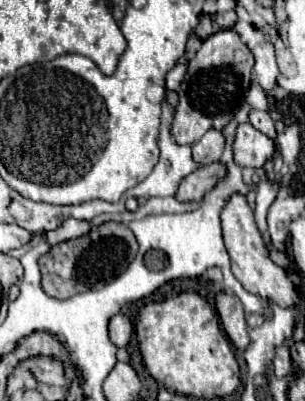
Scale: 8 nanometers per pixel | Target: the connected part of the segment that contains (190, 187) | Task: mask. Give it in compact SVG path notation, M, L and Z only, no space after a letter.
M209 163L205 167L199 167L189 177L185 177L179 185L177 199L179 201L199 201L209 193L217 181L225 179L225 163Z

